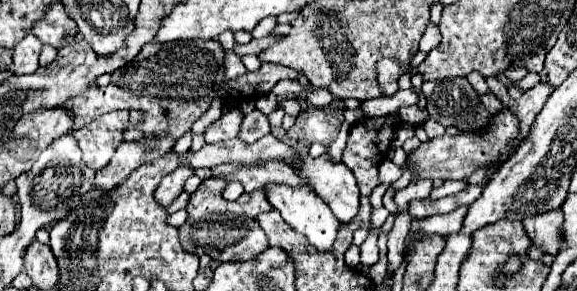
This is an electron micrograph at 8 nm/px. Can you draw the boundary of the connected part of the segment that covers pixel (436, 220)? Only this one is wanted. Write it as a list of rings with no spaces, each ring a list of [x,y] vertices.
[[[458,207],[456,211],[448,215],[432,215],[424,219],[414,219],[412,229],[414,231],[424,231],[424,233],[436,233],[436,235],[448,235],[448,233],[458,233],[462,227],[462,221],[466,217],[468,207]]]

